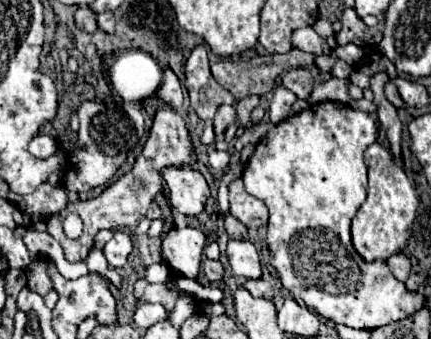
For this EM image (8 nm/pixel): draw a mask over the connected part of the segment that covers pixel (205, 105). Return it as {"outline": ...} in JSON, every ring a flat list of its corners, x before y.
{"outline":[[199,45,193,49,185,65,185,77,187,77,185,87,191,97,191,107,197,111,197,115,203,121,211,121,217,107,223,104,236,105,233,95,213,79,209,71,205,45]]}

